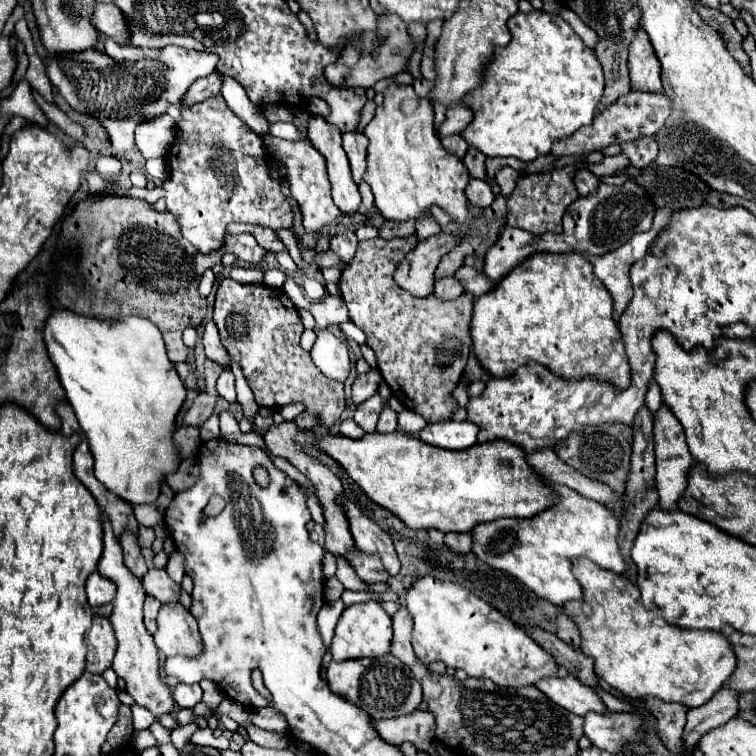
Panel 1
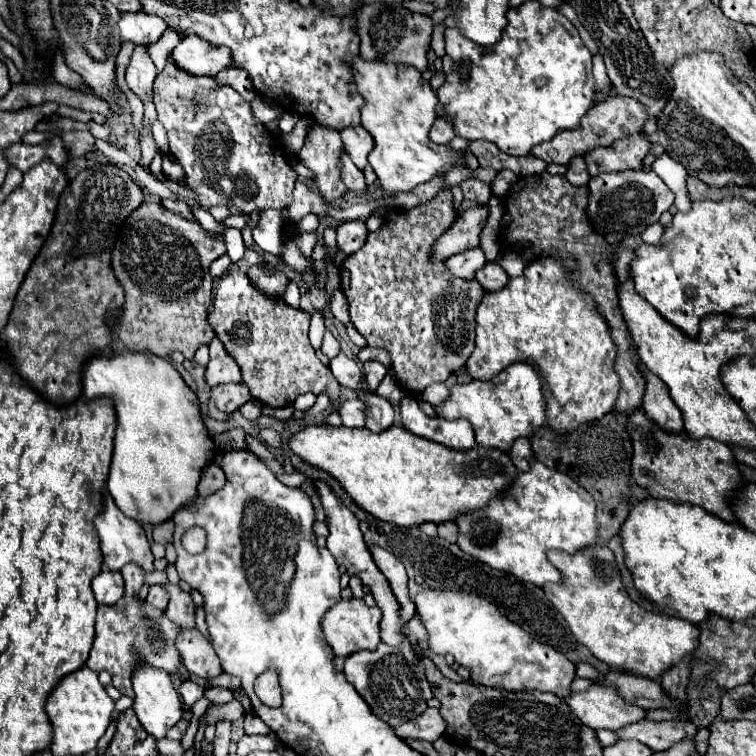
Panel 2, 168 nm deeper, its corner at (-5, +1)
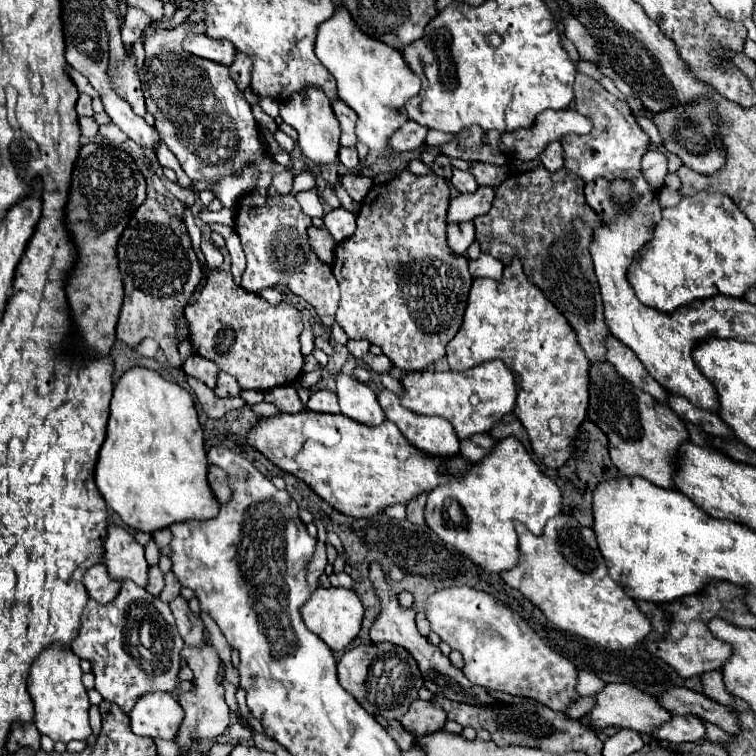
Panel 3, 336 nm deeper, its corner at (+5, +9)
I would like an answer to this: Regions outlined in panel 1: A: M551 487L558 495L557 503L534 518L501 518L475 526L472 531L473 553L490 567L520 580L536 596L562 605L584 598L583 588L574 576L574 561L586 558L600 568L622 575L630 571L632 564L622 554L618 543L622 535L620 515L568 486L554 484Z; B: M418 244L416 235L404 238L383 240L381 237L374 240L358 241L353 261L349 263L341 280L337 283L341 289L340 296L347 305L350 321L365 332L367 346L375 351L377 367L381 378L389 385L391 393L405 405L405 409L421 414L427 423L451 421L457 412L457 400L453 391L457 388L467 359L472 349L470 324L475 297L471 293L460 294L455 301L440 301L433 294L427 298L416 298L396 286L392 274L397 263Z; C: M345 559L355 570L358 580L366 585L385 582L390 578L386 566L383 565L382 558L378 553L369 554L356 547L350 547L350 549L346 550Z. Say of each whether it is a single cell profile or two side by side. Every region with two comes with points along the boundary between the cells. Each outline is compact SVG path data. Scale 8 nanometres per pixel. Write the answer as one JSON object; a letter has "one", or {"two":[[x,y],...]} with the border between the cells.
{"A":"one","B":"one","C":"one"}

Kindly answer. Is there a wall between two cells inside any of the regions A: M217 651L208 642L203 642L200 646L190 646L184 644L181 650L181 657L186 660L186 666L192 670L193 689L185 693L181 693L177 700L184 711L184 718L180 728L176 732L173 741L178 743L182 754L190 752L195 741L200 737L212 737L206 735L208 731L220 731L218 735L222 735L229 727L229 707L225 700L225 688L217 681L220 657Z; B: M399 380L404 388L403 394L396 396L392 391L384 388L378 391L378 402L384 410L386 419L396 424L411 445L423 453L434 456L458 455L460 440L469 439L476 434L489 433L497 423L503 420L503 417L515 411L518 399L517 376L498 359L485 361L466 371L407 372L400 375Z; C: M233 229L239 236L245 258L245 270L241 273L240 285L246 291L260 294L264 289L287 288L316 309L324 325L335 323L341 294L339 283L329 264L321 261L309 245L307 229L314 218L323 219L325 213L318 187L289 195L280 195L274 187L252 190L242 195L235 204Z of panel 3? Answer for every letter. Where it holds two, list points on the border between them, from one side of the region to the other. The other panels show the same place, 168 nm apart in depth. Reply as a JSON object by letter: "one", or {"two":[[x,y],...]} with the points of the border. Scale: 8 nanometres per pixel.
{"A":"one","B":{"two":[[399,396],[399,402],[415,413],[442,416],[461,439]]},"C":{"two":[[295,196],[294,198],[301,210],[311,220]]}}

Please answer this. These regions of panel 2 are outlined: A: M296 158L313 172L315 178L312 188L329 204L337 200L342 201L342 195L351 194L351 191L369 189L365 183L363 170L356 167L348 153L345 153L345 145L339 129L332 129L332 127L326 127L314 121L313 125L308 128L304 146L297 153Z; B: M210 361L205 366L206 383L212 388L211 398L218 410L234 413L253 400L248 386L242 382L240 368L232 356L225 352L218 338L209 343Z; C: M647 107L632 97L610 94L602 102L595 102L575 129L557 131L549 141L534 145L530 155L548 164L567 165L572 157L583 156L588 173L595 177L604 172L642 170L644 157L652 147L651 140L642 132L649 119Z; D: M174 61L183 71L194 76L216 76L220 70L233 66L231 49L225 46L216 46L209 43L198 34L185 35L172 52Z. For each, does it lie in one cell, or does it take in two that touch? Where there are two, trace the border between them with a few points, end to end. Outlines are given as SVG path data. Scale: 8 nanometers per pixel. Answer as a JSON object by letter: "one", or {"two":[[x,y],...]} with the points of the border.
{"A":{"two":[[344,152],[340,157],[340,176],[347,192]]},"B":{"two":[[241,382],[226,382],[212,388]]},"C":{"two":[[641,132],[618,138],[607,146],[596,146],[583,155]]},"D":"one"}

